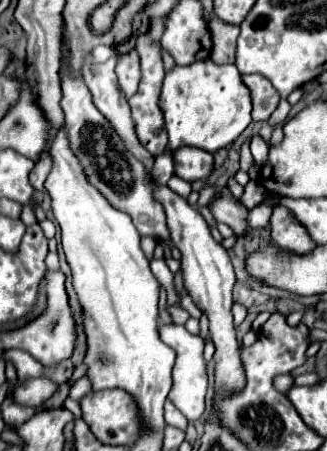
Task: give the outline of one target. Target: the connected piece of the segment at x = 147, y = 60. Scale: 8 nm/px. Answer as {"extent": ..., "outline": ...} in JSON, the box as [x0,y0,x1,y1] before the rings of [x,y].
{"extent":[129,33,167,155],"outline":[[[139,33],[135,39],[135,49],[139,51],[139,59],[141,59],[141,83],[137,93],[129,99],[131,105],[131,113],[133,113],[133,121],[135,121],[135,129],[137,129],[137,137],[141,141],[141,145],[153,155],[161,155],[167,149],[167,131],[165,131],[165,123],[163,123],[163,113],[159,109],[159,93],[161,93],[161,81],[165,75],[163,69],[163,61],[161,61],[161,53],[159,47],[155,45],[155,37],[151,39],[149,33]]]}

